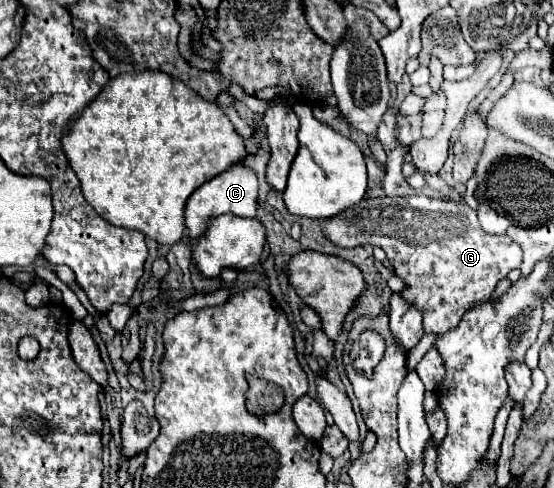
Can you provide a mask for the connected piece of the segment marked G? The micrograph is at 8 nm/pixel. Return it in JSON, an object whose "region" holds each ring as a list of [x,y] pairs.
{"region":[[[382,196],[382,198],[364,198],[356,206],[350,206],[342,214],[324,220],[322,230],[326,236],[342,248],[354,248],[360,244],[380,246],[388,260],[392,262],[394,274],[406,282],[406,288],[400,292],[406,302],[422,312],[424,332],[444,334],[458,326],[462,316],[476,304],[488,302],[498,280],[506,278],[512,268],[518,268],[522,262],[522,248],[504,236],[486,234],[476,218],[476,210],[468,204],[452,204],[430,196]]]}

